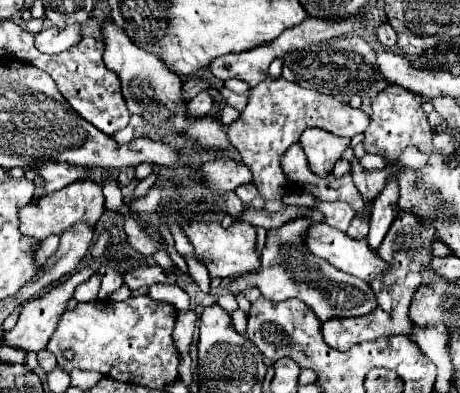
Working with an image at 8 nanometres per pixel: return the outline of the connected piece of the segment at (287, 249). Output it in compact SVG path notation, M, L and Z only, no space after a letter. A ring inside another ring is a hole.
M293 218L283 226L269 230L265 248L261 252L261 270L237 276L231 284L231 292L241 292L245 288L257 286L261 294L269 300L287 300L299 298L311 310L315 310L321 322L331 318L349 318L349 316L365 316L375 308L375 294L367 282L361 278L353 278L335 266L331 266L325 258L315 258L311 250L307 250L303 236L311 228L309 218Z

